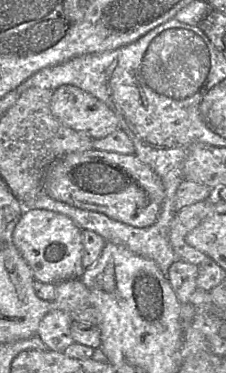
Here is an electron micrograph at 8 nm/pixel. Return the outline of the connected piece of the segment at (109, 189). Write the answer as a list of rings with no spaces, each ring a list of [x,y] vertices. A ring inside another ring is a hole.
[[[96,149],[71,153],[52,163],[45,174],[44,191],[57,201],[102,213],[137,228],[154,224],[165,198],[160,177],[134,154]]]

